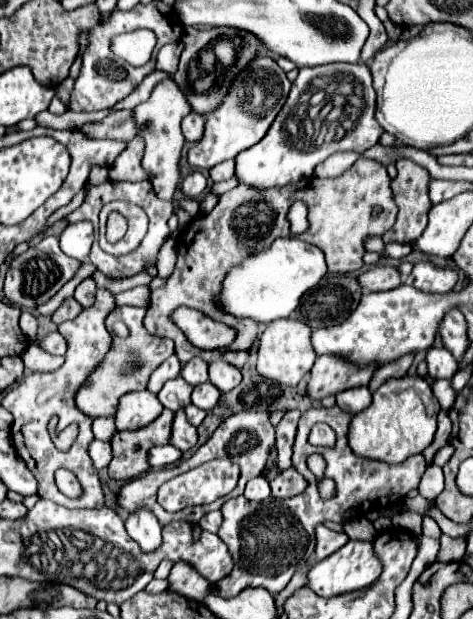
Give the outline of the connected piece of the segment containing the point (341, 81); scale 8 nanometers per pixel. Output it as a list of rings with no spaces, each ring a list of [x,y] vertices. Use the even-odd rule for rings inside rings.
[[[326,64],[314,68],[300,68],[296,82],[292,84],[290,96],[278,114],[278,120],[270,126],[270,132],[246,152],[236,156],[236,176],[240,182],[254,188],[274,188],[294,184],[302,178],[310,178],[314,174],[316,164],[324,162],[334,152],[358,152],[364,154],[368,148],[378,144],[382,136],[382,126],[374,118],[376,110],[376,92],[372,88],[372,76],[366,64]],[[320,84],[338,86],[344,96],[342,106],[332,106],[328,116],[322,122],[320,118],[310,118],[310,98]],[[358,104],[358,106],[356,106]],[[312,130],[314,132],[312,132]],[[312,132],[312,134],[310,134]]]

